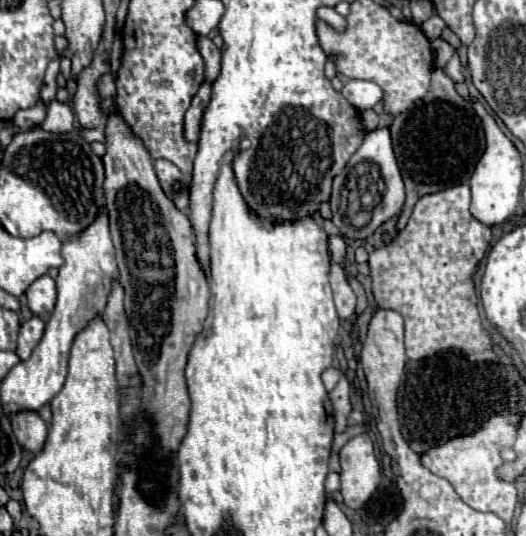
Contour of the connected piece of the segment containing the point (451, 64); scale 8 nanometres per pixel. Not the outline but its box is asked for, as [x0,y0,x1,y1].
[444,55,464,83]

